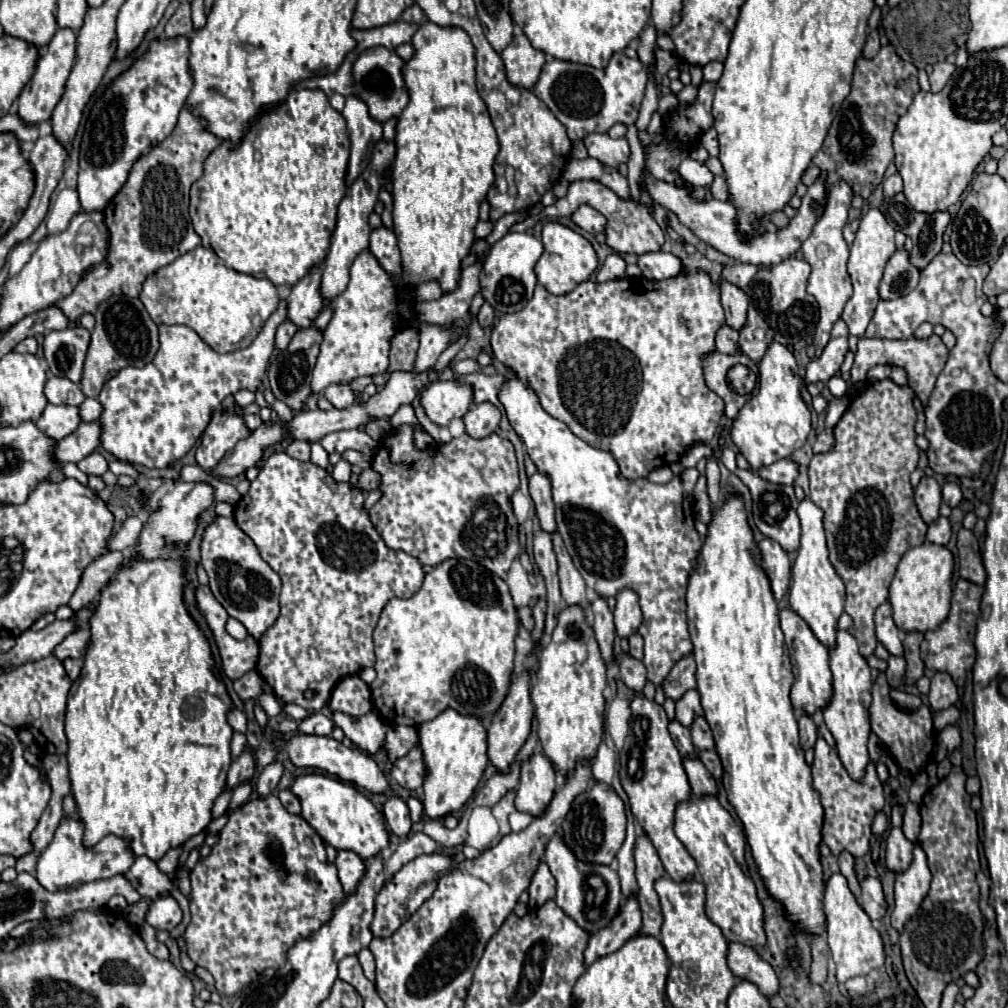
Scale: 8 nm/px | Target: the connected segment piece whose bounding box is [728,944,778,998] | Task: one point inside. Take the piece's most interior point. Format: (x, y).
(745, 964)

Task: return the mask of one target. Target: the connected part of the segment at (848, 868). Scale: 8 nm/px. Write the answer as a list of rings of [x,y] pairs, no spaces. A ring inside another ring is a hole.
[[[842,852],[838,856],[838,864],[840,864],[840,872],[846,876],[848,880],[848,886],[852,890],[852,894],[856,898],[860,898],[860,884],[858,884],[858,878],[856,878],[856,872],[854,872],[854,858],[848,854],[848,852]]]

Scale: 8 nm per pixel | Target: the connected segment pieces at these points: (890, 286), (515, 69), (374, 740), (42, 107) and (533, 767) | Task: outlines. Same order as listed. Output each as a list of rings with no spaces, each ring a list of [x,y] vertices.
[[[898,248],[886,264],[884,278],[880,282],[880,298],[892,300],[910,294],[916,288],[920,270],[912,266],[906,248]]]
[[[520,34],[518,38],[514,36],[512,42],[504,48],[500,54],[506,70],[506,78],[510,84],[520,86],[520,88],[534,88],[540,70],[544,66],[544,52],[536,50],[530,40]]]
[[[332,714],[332,720],[364,752],[374,754],[384,746],[388,726],[378,714],[364,714],[364,718],[348,718],[348,714]]]
[[[60,28],[54,34],[54,38],[48,42],[46,50],[42,52],[42,56],[38,60],[38,66],[36,66],[36,72],[34,72],[32,80],[24,86],[24,90],[18,98],[18,114],[22,116],[24,122],[40,124],[40,122],[50,120],[56,104],[62,98],[66,78],[68,78],[68,74],[74,66],[74,58],[76,58],[76,34],[70,28]]]
[[[534,752],[520,766],[520,786],[516,792],[516,808],[538,816],[546,810],[556,790],[556,770],[552,762]]]

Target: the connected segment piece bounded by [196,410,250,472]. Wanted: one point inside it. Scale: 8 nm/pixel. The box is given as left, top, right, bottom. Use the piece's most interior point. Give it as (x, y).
(225, 429)

